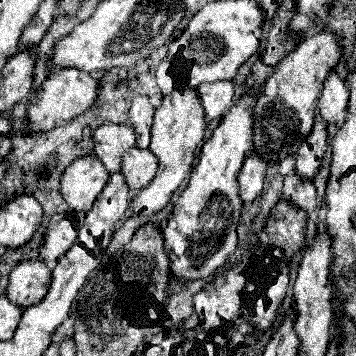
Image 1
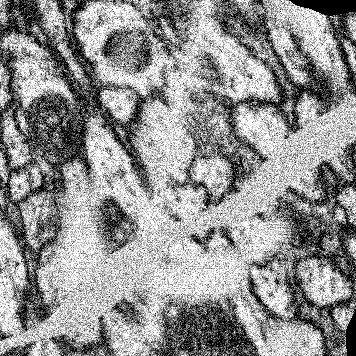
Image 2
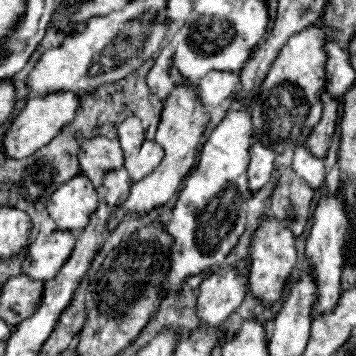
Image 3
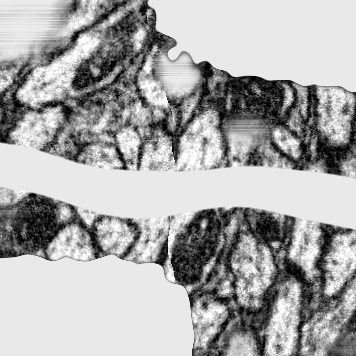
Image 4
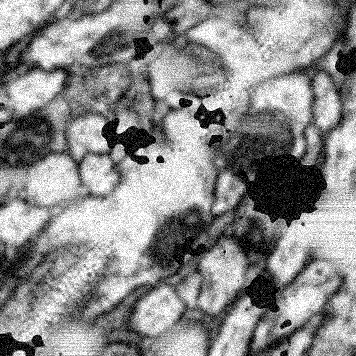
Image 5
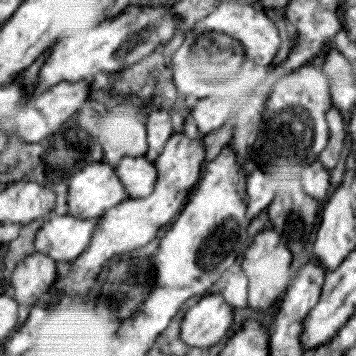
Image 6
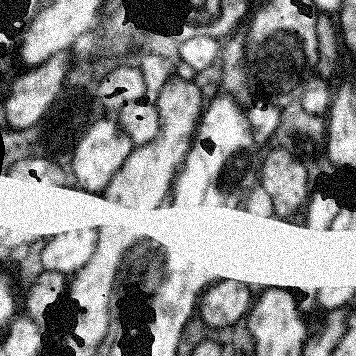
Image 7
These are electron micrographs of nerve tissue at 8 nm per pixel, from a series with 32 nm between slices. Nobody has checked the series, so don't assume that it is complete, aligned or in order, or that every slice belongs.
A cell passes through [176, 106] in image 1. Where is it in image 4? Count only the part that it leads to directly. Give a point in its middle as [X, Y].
[161, 161]

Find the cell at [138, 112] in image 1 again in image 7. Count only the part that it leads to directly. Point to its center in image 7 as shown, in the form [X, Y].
[155, 72]

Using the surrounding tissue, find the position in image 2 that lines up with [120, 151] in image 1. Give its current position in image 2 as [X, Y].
[204, 184]

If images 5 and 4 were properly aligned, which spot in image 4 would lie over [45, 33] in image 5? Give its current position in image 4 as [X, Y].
[23, 83]

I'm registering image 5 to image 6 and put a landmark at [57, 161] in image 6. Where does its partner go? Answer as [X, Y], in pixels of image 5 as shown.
[19, 147]

